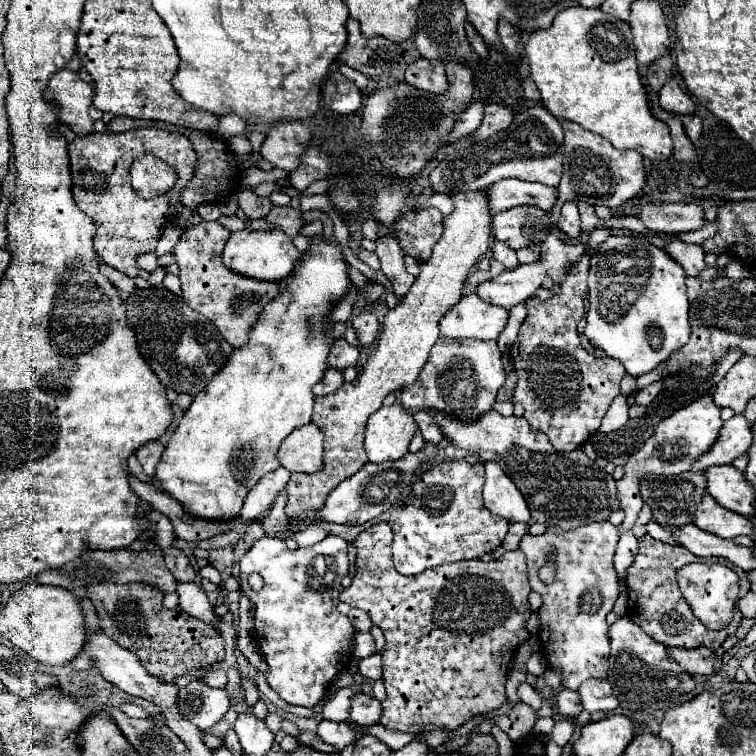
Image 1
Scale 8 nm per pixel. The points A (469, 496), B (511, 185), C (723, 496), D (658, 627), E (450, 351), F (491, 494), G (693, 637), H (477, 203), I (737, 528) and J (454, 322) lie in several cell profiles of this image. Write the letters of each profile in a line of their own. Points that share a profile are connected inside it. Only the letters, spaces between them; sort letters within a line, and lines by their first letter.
A
B
C
D G
E
F
H
I
J

